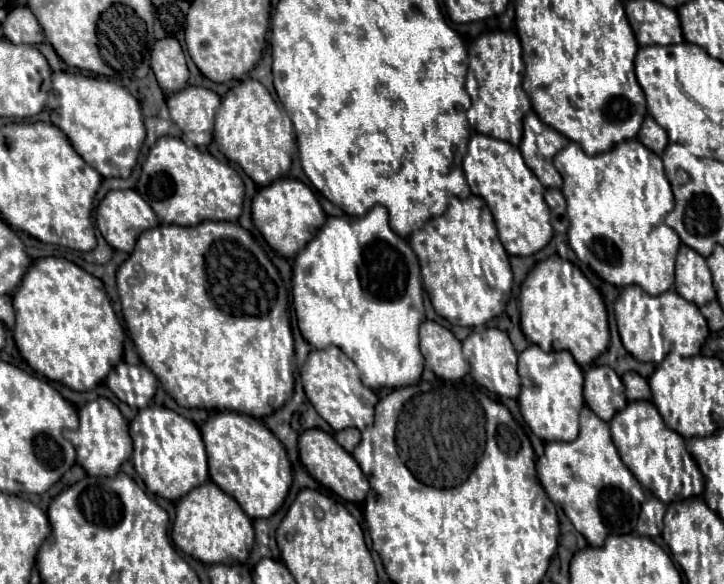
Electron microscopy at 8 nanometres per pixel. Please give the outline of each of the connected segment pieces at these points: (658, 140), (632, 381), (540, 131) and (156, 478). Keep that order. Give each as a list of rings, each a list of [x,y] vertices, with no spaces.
[[[650,115],[644,119],[642,129],[640,129],[640,133],[638,133],[636,139],[638,139],[644,147],[652,149],[652,153],[656,153],[656,155],[664,153],[664,149],[666,149],[666,145],[668,145],[668,133],[666,133]]]
[[[624,373],[622,381],[624,381],[624,395],[628,401],[640,401],[652,397],[648,389],[648,381],[638,373]]]
[[[536,113],[526,115],[520,153],[524,157],[524,163],[534,171],[544,187],[562,187],[562,177],[556,171],[552,159],[564,145],[568,145],[568,139],[564,135],[544,125],[536,117]]]
[[[152,405],[152,407],[140,409],[138,415],[134,417],[134,421],[130,423],[130,437],[134,441],[134,455],[132,455],[134,469],[142,477],[142,481],[150,493],[160,495],[170,501],[178,501],[180,497],[184,497],[184,493],[188,493],[188,489],[194,489],[196,485],[204,485],[208,481],[208,463],[206,463],[202,435],[198,431],[198,427],[192,421],[188,421],[186,417],[174,413],[166,407]]]

